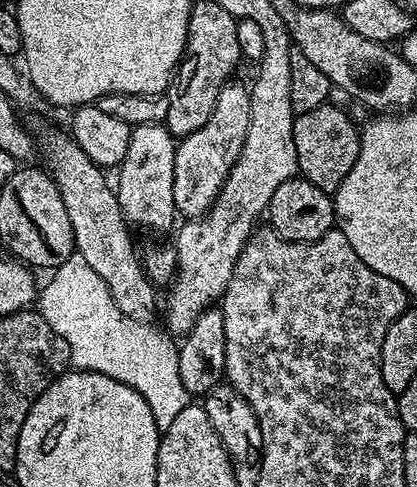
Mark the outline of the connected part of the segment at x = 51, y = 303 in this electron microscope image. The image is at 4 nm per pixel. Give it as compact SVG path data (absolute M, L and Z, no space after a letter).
M74 253L66 263L52 272L49 284L42 286L36 300L36 310L51 325L51 329L69 346L70 364L78 371L98 371L112 379L123 381L131 389L135 389L151 405L151 417L155 417L158 428L171 425L180 412L191 403L189 391L183 385L183 377L179 377L178 344L164 330L152 327L152 322L132 319L115 305L103 277L83 261L83 257Z

